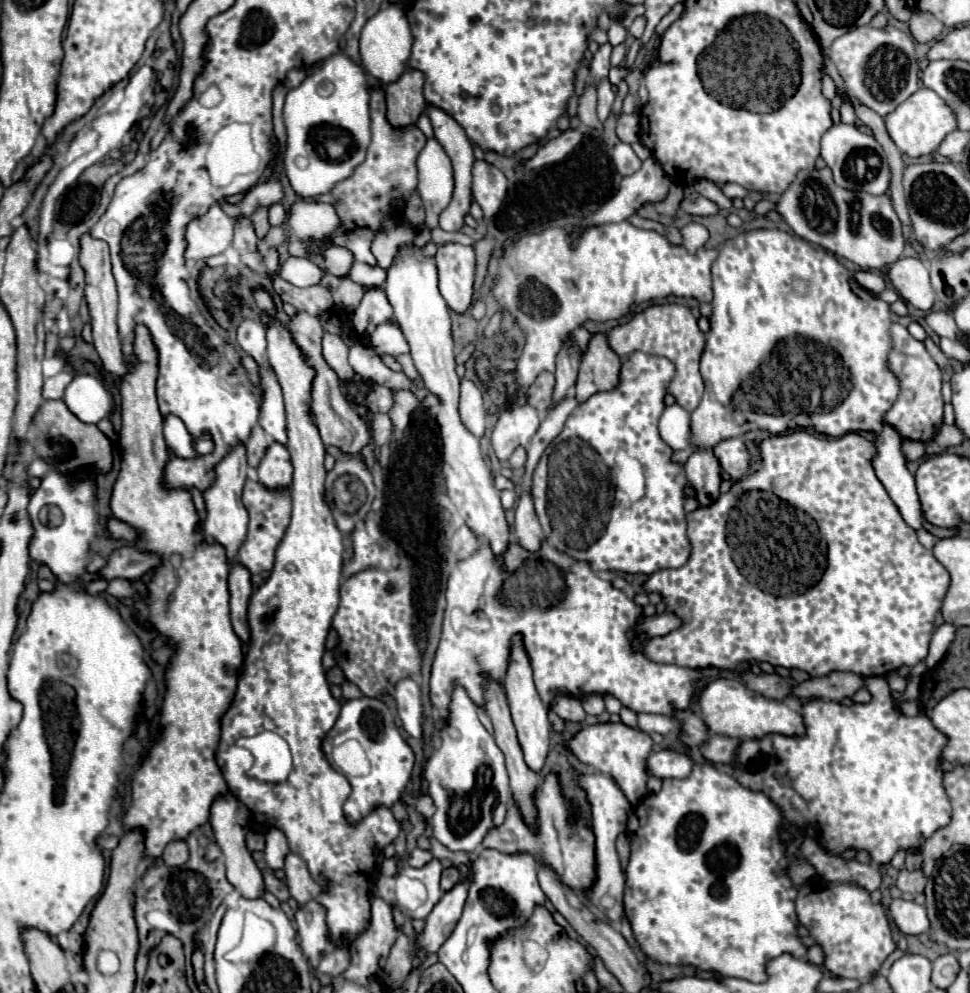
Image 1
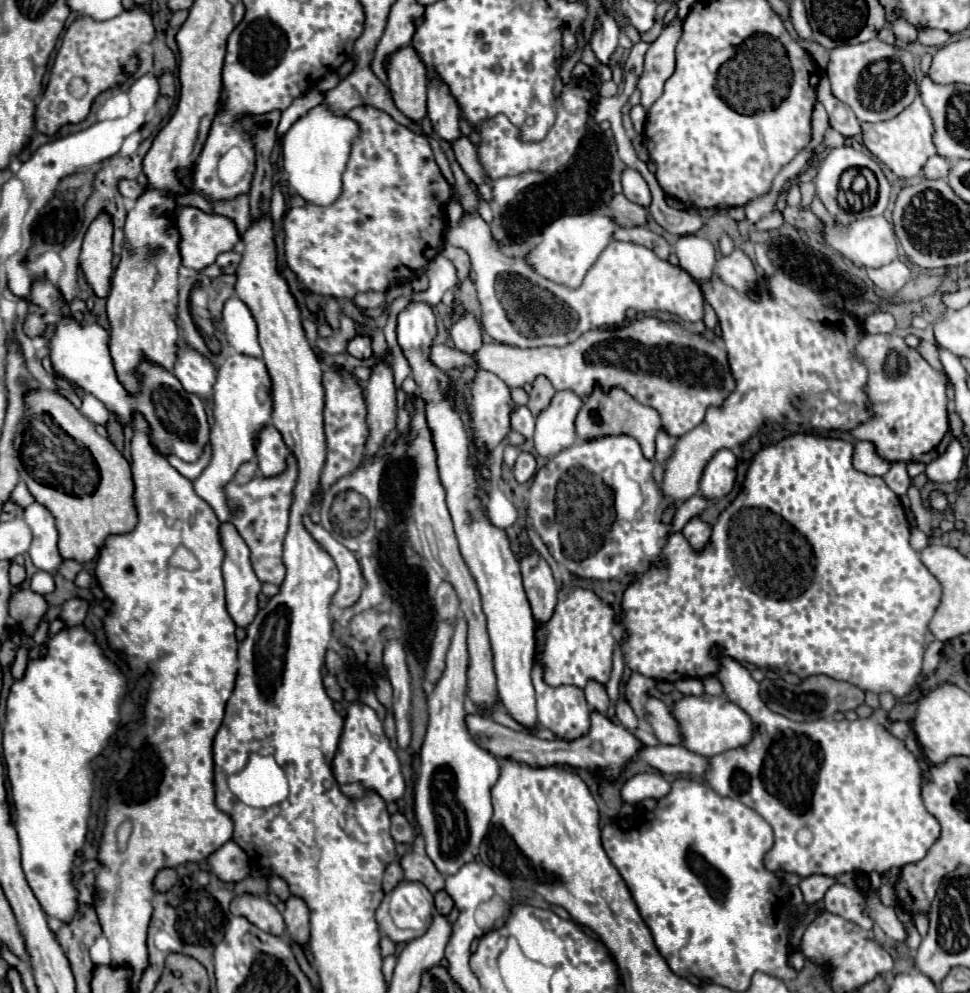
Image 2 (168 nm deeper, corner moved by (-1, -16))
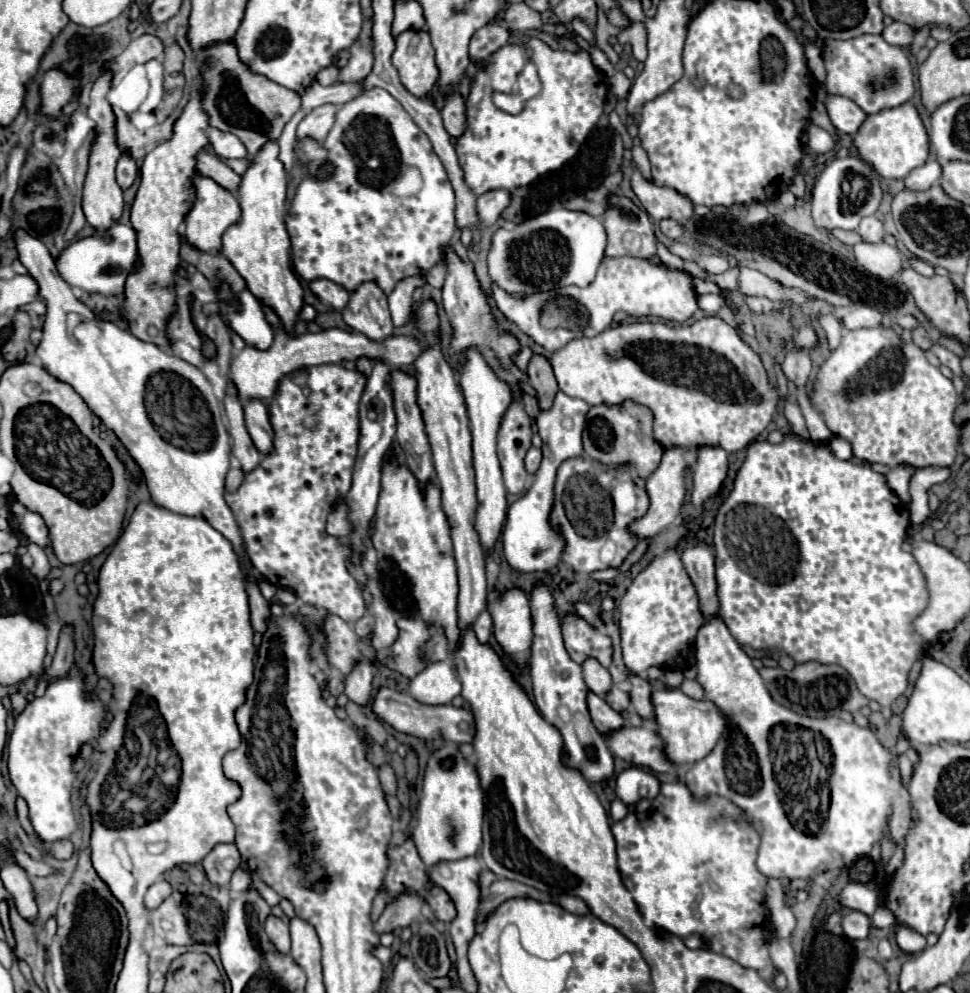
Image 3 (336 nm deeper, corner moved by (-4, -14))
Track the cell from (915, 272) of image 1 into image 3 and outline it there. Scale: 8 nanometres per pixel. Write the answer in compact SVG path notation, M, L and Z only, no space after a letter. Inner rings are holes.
M885 242L881 244L855 244L855 258L857 262L871 274L879 278L891 278L903 270L903 256L895 246L889 246Z

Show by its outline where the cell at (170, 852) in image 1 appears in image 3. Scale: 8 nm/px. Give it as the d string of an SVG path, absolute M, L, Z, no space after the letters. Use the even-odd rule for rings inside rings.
M163 882L163 884L155 884L155 886L151 886L149 892L147 892L145 906L147 906L149 910L155 910L155 908L157 908L169 894L171 894L171 888L169 888L167 882Z

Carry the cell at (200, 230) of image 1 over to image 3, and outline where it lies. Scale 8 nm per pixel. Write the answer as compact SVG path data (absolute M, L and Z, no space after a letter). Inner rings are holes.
M203 174L193 176L193 188L195 188L195 200L193 200L191 210L185 214L185 238L189 244L193 244L199 250L205 250L205 252L219 250L223 232L231 224L235 224L241 216L239 200L231 190L219 186L213 178L203 176Z

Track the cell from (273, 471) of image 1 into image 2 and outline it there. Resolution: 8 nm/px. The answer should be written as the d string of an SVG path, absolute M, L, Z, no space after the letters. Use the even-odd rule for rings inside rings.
M266 426L258 434L258 448L256 448L256 458L258 458L258 470L266 478L280 476L286 470L290 450L286 448L280 432L272 426Z

